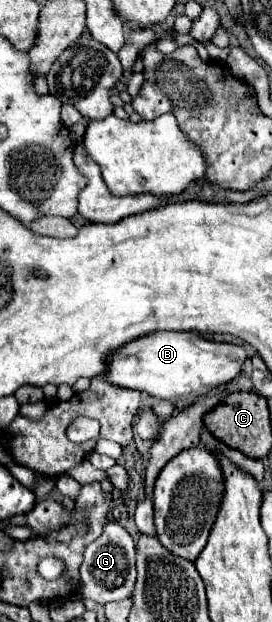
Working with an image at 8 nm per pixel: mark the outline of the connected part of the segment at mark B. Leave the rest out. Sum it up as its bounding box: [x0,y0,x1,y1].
[105,332,247,400]

